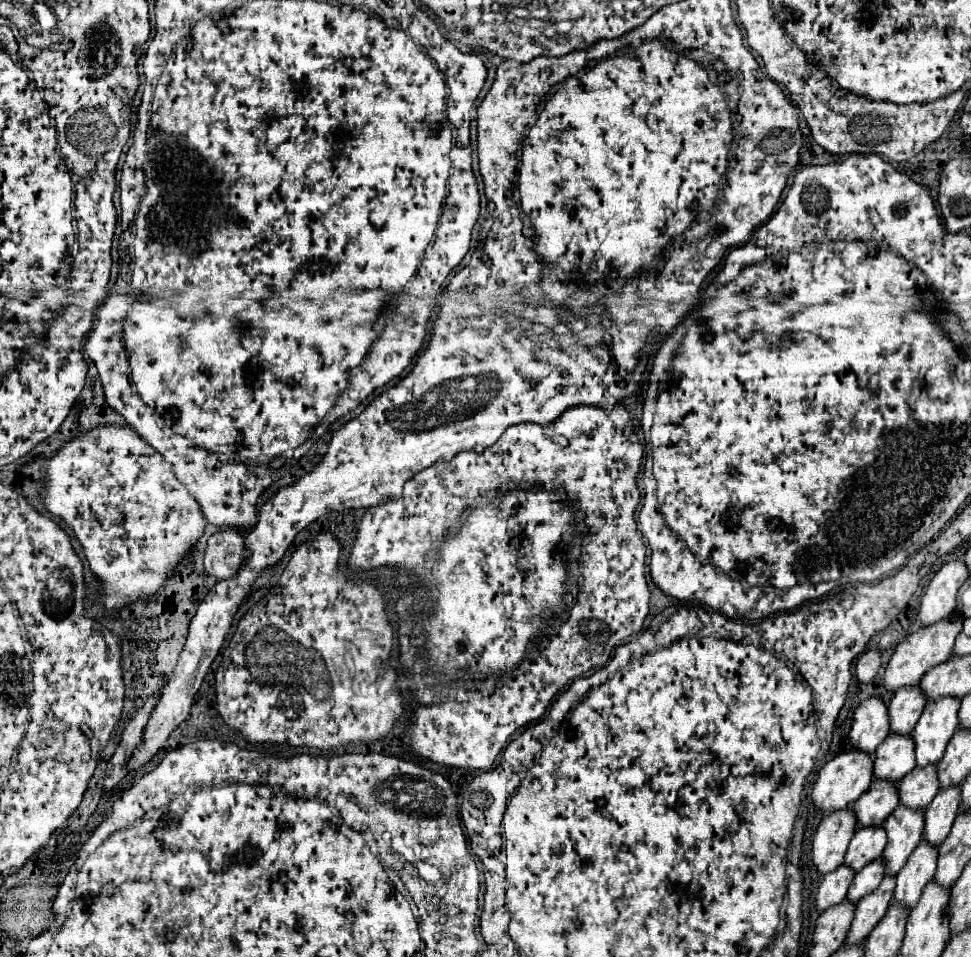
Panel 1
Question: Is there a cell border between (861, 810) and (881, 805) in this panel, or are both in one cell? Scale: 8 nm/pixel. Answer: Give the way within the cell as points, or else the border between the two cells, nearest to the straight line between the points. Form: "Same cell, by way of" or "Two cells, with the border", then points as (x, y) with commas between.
Same cell, by way of (871, 810)

